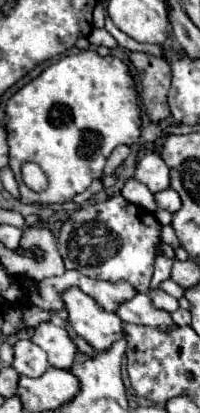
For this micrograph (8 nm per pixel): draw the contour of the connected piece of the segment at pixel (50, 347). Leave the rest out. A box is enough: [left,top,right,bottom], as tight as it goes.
[31,323,79,369]

